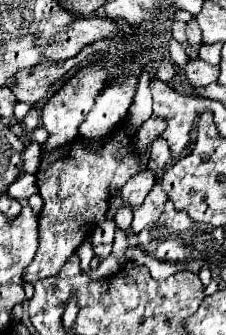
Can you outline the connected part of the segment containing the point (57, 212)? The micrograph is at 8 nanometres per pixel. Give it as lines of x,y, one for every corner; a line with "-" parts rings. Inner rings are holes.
126,120
110,130
110,134
100,140
98,148
82,138
76,138
72,144
60,146
56,150
46,150
42,144
42,164
36,172
38,192
44,200
42,212
38,216
40,244
34,260
24,268
24,282
36,284
38,280
60,272
64,262
90,236
92,228
106,220
110,192
144,168
146,156
138,152
134,134
130,134
126,128
-
120,154
122,158
118,158

